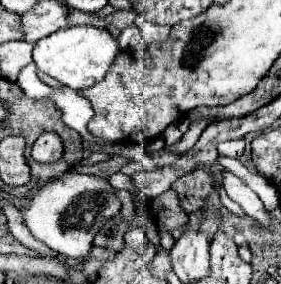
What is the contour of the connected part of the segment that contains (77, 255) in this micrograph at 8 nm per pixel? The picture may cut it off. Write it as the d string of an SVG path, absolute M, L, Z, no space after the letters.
M65 172L31 196L27 210L21 212L25 226L51 250L59 252L65 258L81 260L83 256L87 256L91 242L101 228L101 222L109 220L121 208L119 198L115 198L111 190L113 188L107 184L107 180L101 180L97 176Z

